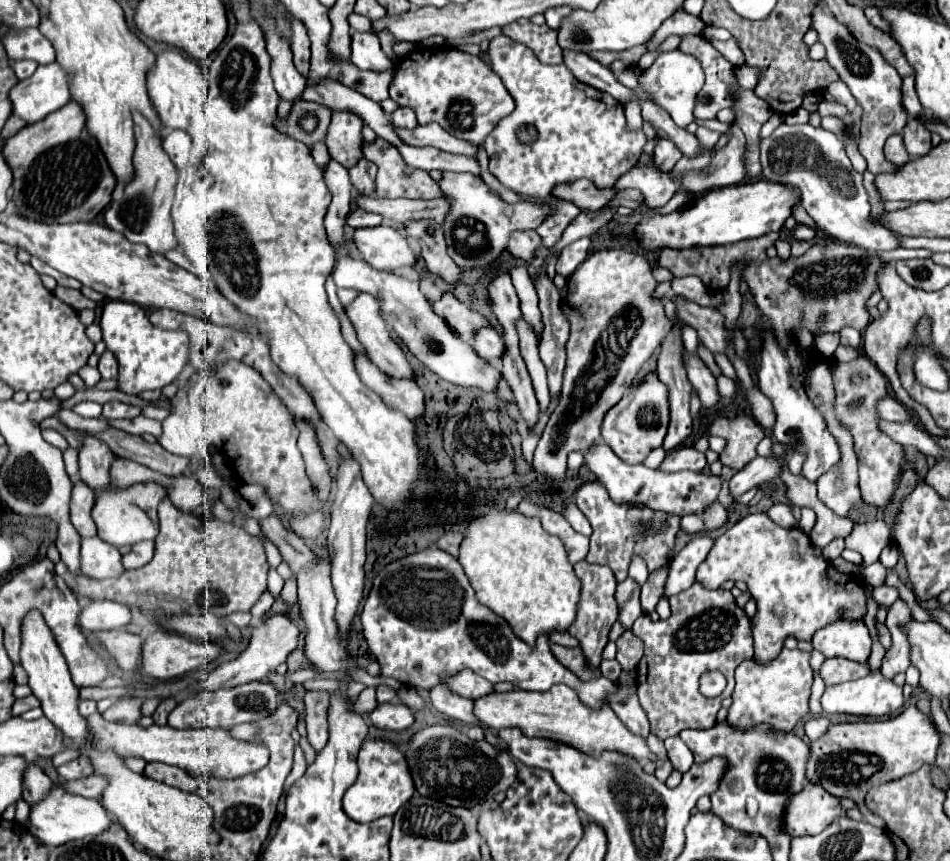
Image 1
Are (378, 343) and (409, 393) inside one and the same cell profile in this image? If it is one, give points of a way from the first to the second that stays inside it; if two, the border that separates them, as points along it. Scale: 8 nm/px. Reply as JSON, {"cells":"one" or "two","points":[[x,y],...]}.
{"cells":"two","points":[[367,353],[374,361],[374,364],[377,364],[378,368],[381,368],[386,374],[415,380]]}

